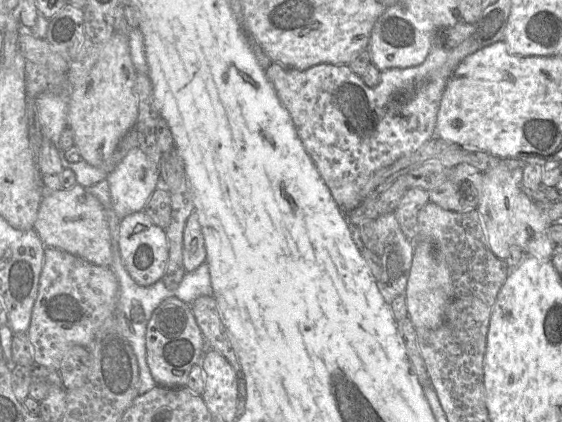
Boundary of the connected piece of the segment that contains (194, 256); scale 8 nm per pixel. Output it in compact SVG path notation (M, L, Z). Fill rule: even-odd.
M193 211L183 231L183 265L186 272L197 269L206 260L206 248L198 215Z

